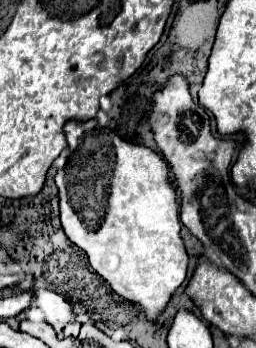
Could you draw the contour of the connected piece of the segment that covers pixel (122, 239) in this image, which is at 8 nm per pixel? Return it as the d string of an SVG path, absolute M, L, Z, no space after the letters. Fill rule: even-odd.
M96 119L66 121L64 135L72 153L66 167L56 173L62 229L66 237L88 255L92 269L106 279L120 297L138 303L146 317L156 321L170 295L184 283L188 269L188 255L180 239L178 195L168 181L170 169L150 147L126 141L108 127L102 129Z

